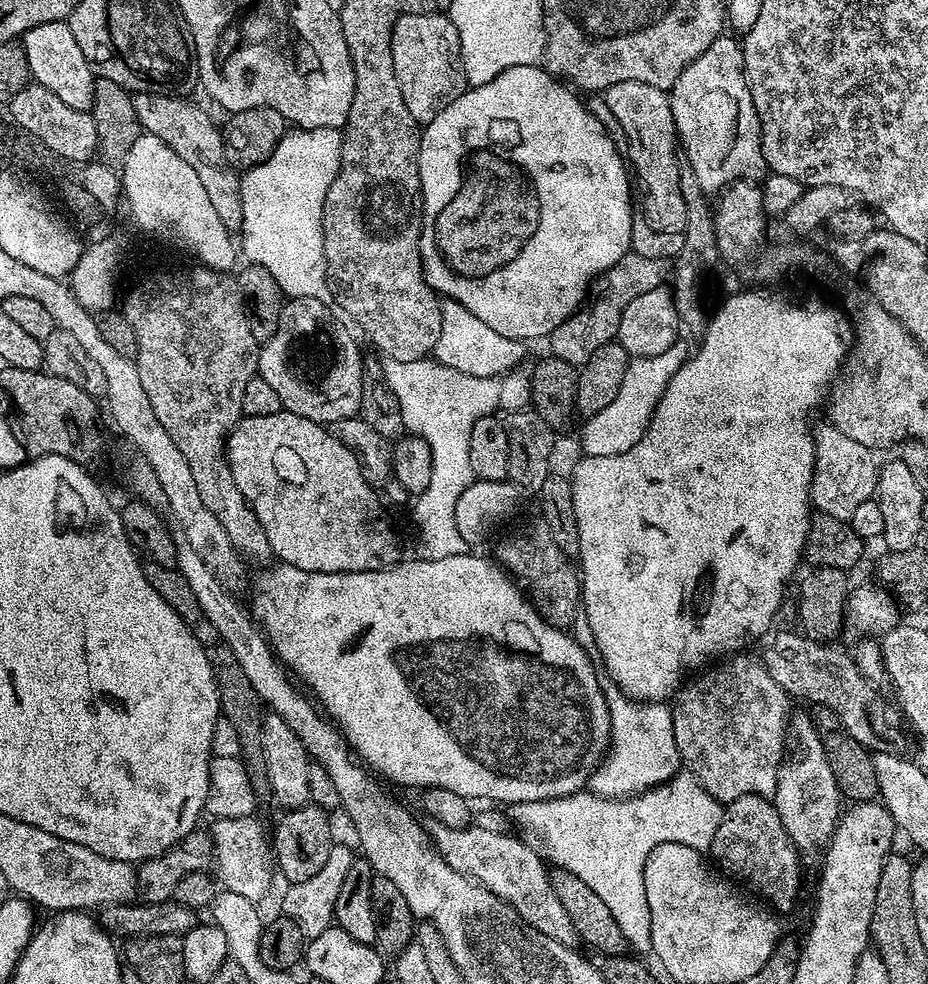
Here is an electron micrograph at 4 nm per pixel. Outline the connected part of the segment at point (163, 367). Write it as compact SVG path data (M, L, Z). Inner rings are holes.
M198 266L195 272L156 280L139 288L128 301L128 316L135 325L134 338L138 338L134 361L143 389L154 408L155 417L186 458L206 510L222 522L222 530L226 530L233 548L241 557L271 561L272 547L266 538L266 530L262 530L262 522L258 522L242 490L238 490L238 482L234 482L234 474L228 465L228 436L244 416L242 393L246 391L246 382L257 375L260 366L261 347L254 334L250 334L240 287L229 273Z

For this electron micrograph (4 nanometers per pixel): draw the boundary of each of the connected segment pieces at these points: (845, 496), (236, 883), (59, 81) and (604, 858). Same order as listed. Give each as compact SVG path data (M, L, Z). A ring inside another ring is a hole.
M824 422L814 432L814 446L816 447L816 461L814 462L814 474L812 475L812 506L816 512L830 514L830 518L849 521L858 505L873 499L876 495L876 474L878 460L875 460L873 449L862 446L862 442L853 442L846 438L842 430L834 425Z
M251 815L216 820L213 823L214 826L211 825L210 831L212 834L214 876L222 885L223 891L242 894L242 898L250 898L254 902L260 902L260 899L272 888L274 856L270 851L269 837L266 832L264 836L264 828L256 819L255 815Z
M59 20L46 22L46 26L34 26L34 30L22 38L22 47L35 83L46 86L46 90L51 90L61 102L66 102L66 106L74 110L92 111L97 75L90 62L86 62L86 57L74 38L74 30L70 30L67 22Z
M680 770L666 783L627 799L605 799L581 790L573 796L507 805L506 815L515 827L517 824L540 839L543 855L555 867L578 874L606 902L633 953L648 954L652 951L652 935L644 881L646 858L662 842L711 849L714 834L724 820L724 809L725 805L711 796L691 772Z

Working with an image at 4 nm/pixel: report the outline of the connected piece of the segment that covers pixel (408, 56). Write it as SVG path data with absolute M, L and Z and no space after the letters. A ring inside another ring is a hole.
M439 11L430 14L401 14L392 28L390 54L394 58L394 74L402 90L402 102L406 102L410 118L414 118L421 126L446 110L446 106L450 106L450 102L454 102L454 98L466 90L458 30L454 30L452 20Z

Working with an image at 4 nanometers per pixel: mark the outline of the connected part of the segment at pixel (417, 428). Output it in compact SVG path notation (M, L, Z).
M385 357L381 368L391 392L398 398L405 429L427 442L433 459L430 483L412 506L422 534L421 555L425 559L432 559L467 552L467 542L456 528L455 510L458 499L475 479L473 467L470 466L470 433L474 422L493 415L499 409L500 378L478 378L464 374L434 358L398 362L397 359Z

